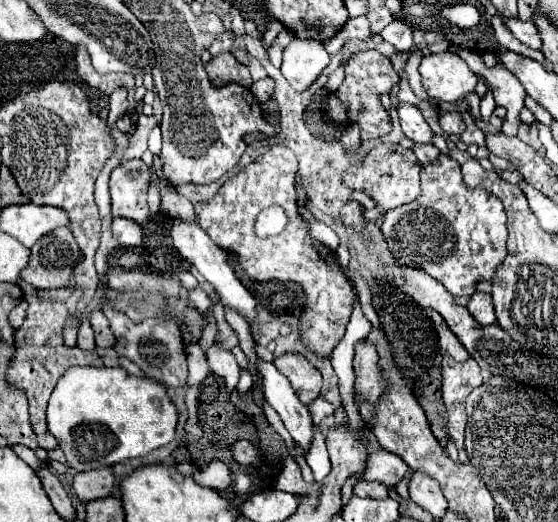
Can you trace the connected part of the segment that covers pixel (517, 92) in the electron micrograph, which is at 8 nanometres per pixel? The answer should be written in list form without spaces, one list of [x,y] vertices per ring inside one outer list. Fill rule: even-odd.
[[[452,46],[450,50],[456,52],[456,54],[460,54],[470,64],[472,72],[482,74],[488,80],[496,104],[504,106],[508,110],[506,120],[502,124],[502,132],[506,136],[516,136],[518,128],[522,124],[518,120],[518,112],[524,108],[524,98],[526,98],[526,92],[524,92],[524,86],[520,84],[520,80],[516,80],[516,76],[512,76],[512,72],[508,72],[504,66],[488,68],[484,64],[482,56],[476,54],[476,52],[472,52],[472,50],[468,50],[468,48]]]

